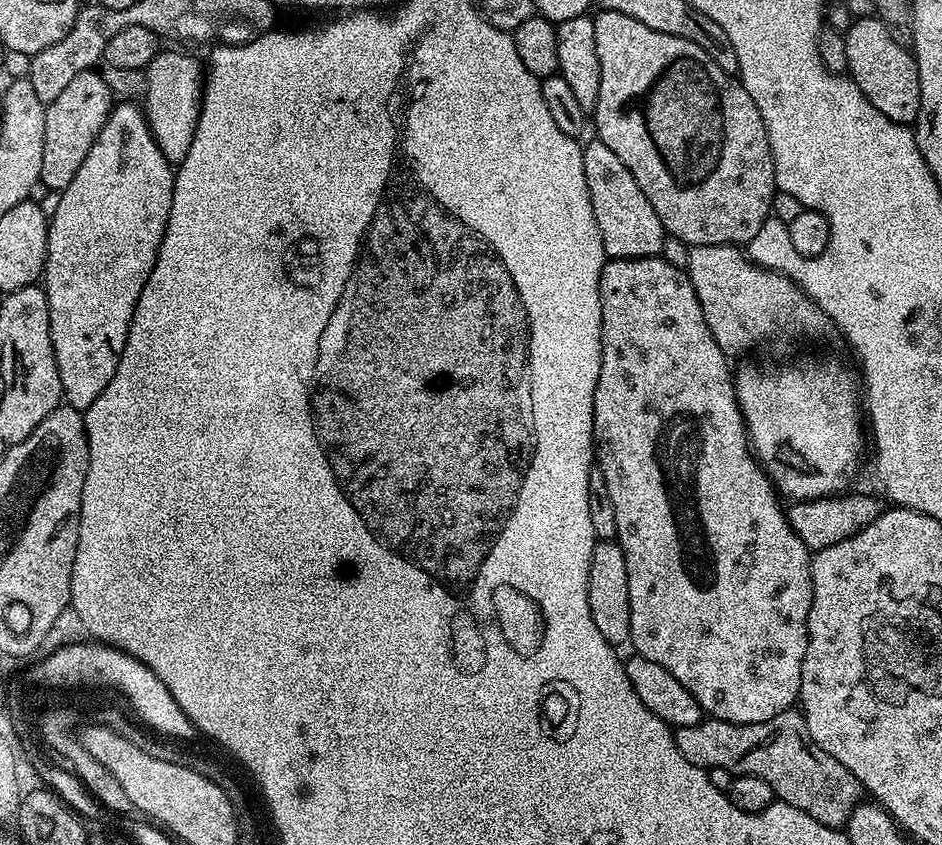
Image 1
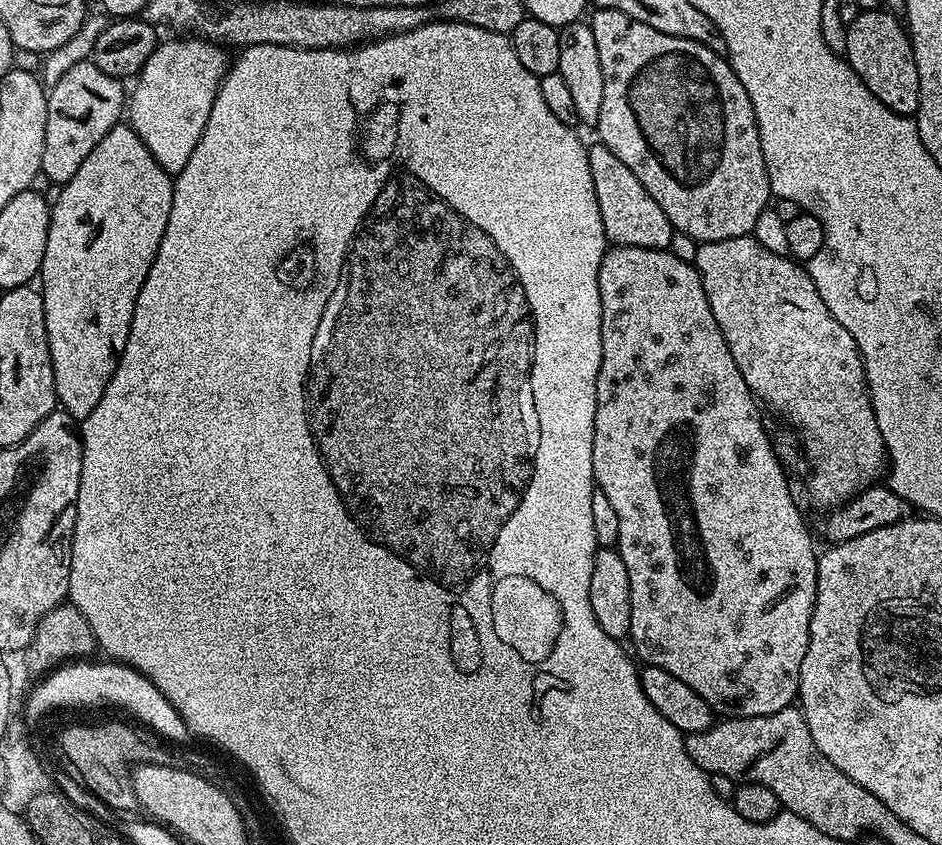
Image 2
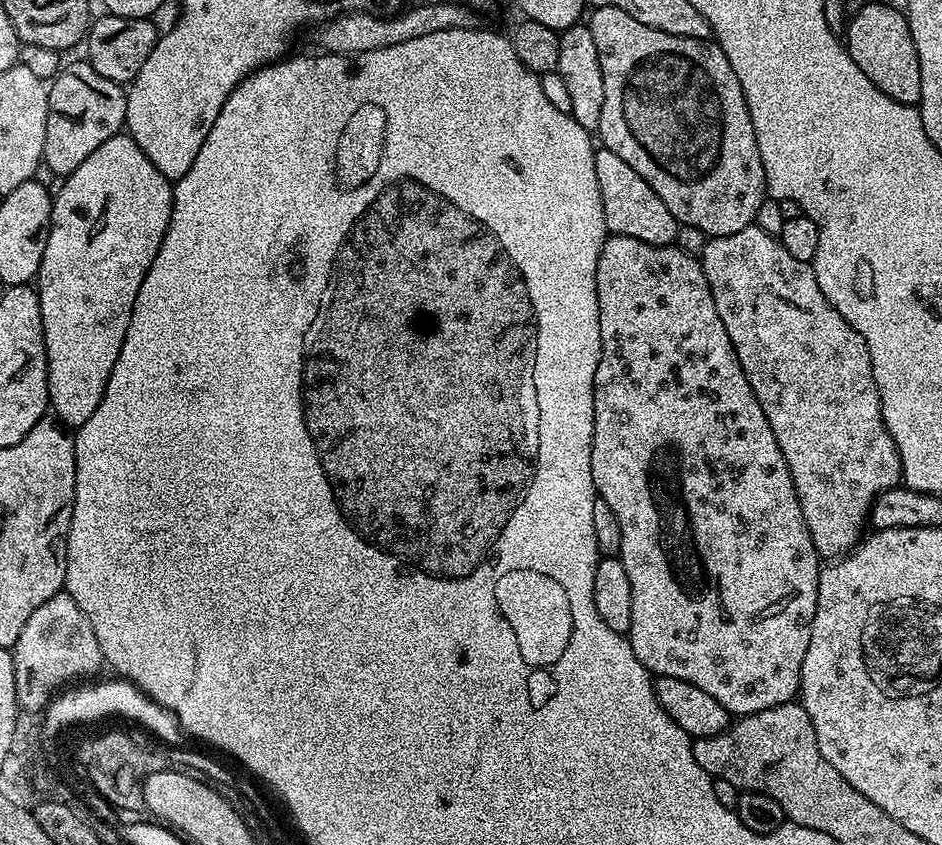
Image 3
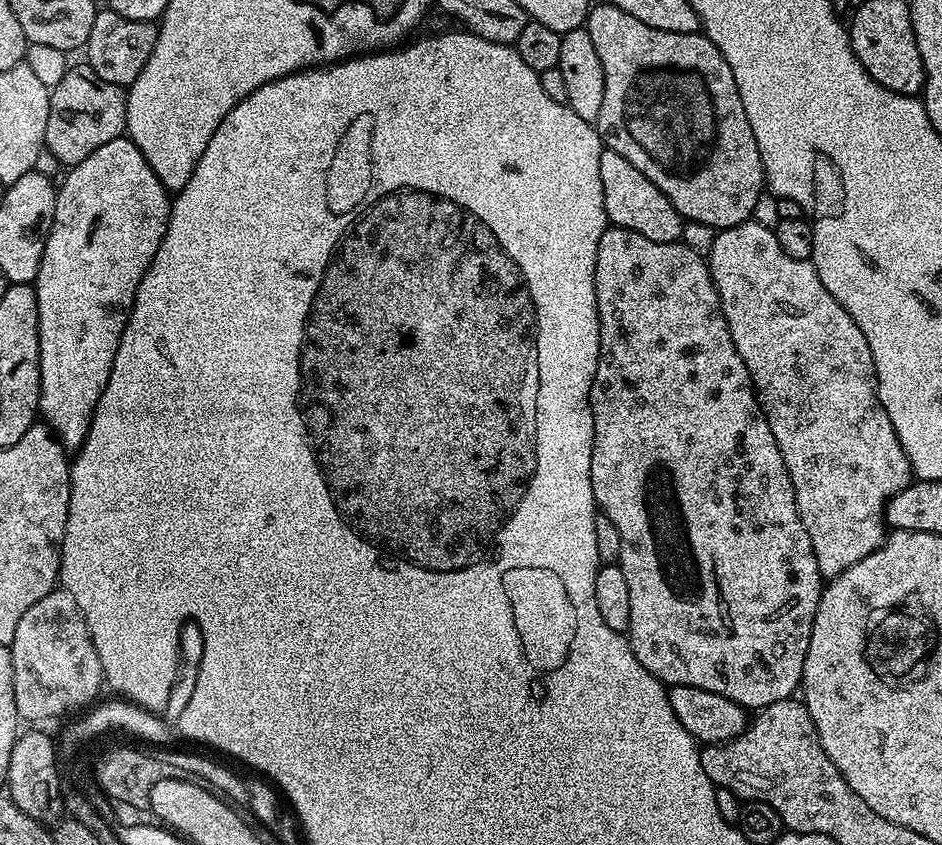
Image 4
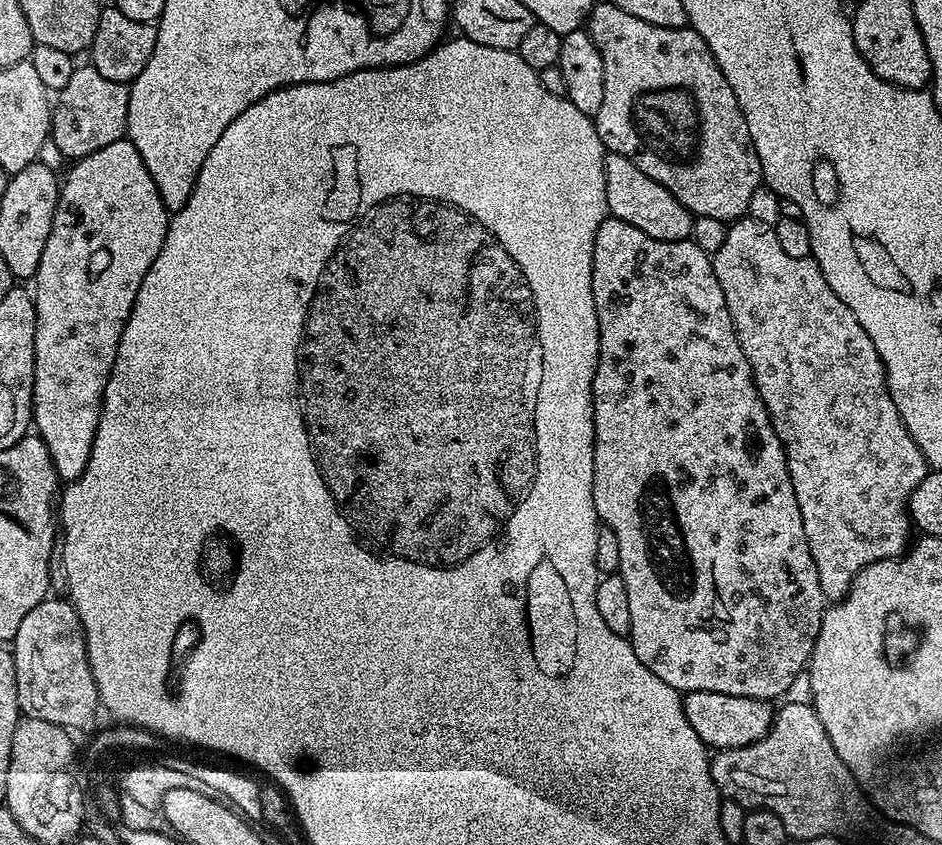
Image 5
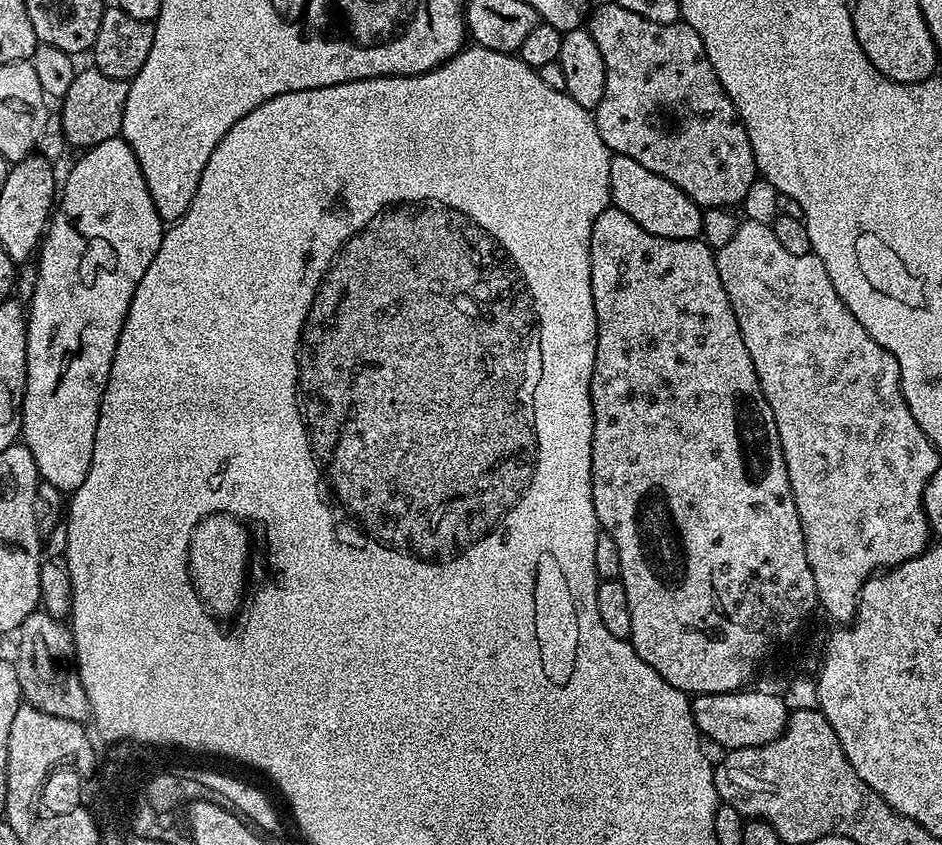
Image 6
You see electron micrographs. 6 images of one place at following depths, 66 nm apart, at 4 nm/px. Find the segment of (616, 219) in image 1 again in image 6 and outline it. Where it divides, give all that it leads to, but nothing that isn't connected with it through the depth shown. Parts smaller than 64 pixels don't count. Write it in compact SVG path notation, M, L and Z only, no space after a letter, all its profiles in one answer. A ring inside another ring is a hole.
M613 155L610 162L610 200L618 210L630 214L642 230L662 238L694 240L700 236L703 211L674 182L646 170L646 166L634 162L629 156Z

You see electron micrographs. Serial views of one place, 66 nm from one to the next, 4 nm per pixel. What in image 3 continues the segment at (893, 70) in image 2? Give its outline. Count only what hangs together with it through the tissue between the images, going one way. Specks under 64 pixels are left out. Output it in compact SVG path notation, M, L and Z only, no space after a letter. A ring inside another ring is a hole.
M866 2L858 14L848 21L846 47L850 58L858 62L858 70L894 102L919 105L922 94L922 70L918 66L918 50L914 50L914 38L910 34L908 17L903 11L888 4Z

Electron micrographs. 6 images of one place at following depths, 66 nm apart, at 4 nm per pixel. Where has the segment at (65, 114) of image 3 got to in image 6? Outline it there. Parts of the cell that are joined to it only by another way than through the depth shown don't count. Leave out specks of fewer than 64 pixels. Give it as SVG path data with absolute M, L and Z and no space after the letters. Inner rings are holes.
M94 66L77 71L70 90L62 97L64 113L60 116L60 124L64 127L64 136L79 150L87 150L98 146L98 142L117 139L122 132L122 118L126 110L129 81L118 78L106 78Z

